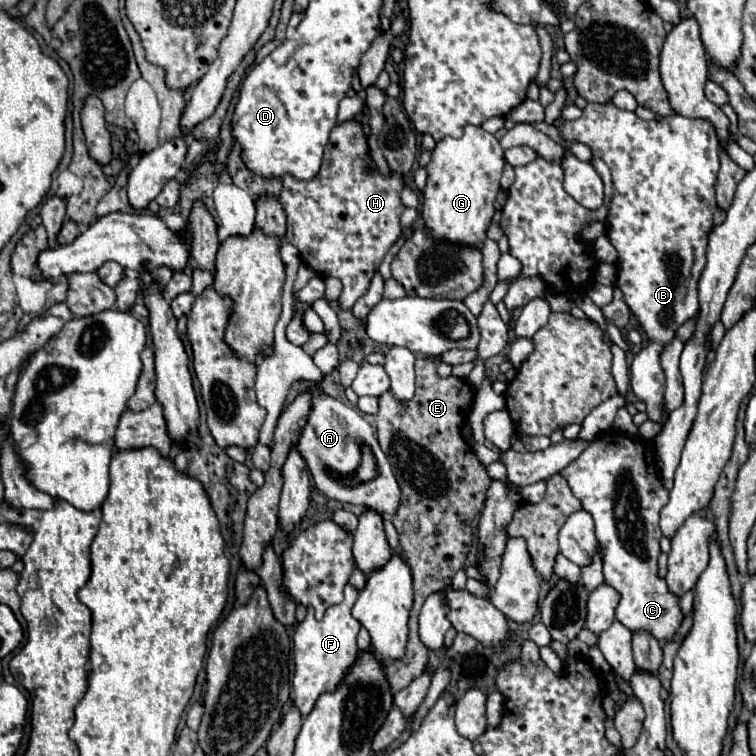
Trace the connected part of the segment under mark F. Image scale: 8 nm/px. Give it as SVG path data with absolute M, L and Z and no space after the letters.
M347 584L345 586L345 598L341 604L337 606L329 606L323 620L315 620L313 612L307 612L307 618L297 624L295 628L295 636L293 636L293 652L295 652L295 676L293 676L293 706L301 712L301 716L305 718L317 698L323 692L335 692L337 686L343 682L345 674L349 672L349 668L357 662L357 632L361 628L361 624L351 616L351 608L357 600L359 592Z

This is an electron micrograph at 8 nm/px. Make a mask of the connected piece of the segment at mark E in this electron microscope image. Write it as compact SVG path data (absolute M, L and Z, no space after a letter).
M417 358L417 392L413 400L401 408L385 392L379 396L377 436L381 450L393 468L393 474L401 486L401 506L393 516L393 524L399 532L399 542L407 564L413 572L415 604L409 618L409 642L407 654L385 666L385 678L391 686L391 694L397 694L411 680L419 678L427 664L427 648L417 636L417 616L425 598L447 586L457 570L463 568L467 552L473 542L473 518L481 512L485 492L491 478L485 466L473 454L473 448L463 440L461 426L467 422L473 408L473 392L465 380L439 378L439 362L433 358Z

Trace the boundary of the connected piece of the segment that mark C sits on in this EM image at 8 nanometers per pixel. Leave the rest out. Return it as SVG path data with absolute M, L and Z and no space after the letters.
M607 434L603 438L593 440L559 474L567 480L571 492L581 500L583 508L595 520L595 536L601 544L601 550L605 552L605 560L603 560L605 582L621 594L615 620L621 622L631 632L649 632L655 640L671 640L683 622L683 612L679 606L679 598L667 588L667 582L665 578L659 576L659 566L657 566L657 558L661 554L659 512L669 502L669 492L659 482L659 472L655 468L651 448L645 448L645 444L625 434Z

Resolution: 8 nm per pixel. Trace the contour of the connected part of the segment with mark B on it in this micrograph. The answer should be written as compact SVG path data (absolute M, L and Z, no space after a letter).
M587 104L579 120L555 122L561 136L567 140L579 140L593 148L593 156L601 158L613 176L613 200L609 214L609 238L619 252L619 274L617 286L621 288L625 302L637 316L641 328L649 336L651 344L635 354L631 364L631 388L639 400L647 404L647 414L655 422L663 422L663 390L665 374L659 364L663 346L675 336L675 330L699 310L697 282L703 272L707 234L713 226L715 204L715 178L719 170L719 138L717 130L709 120L667 116L663 120L641 120L635 112L625 112L609 104Z

